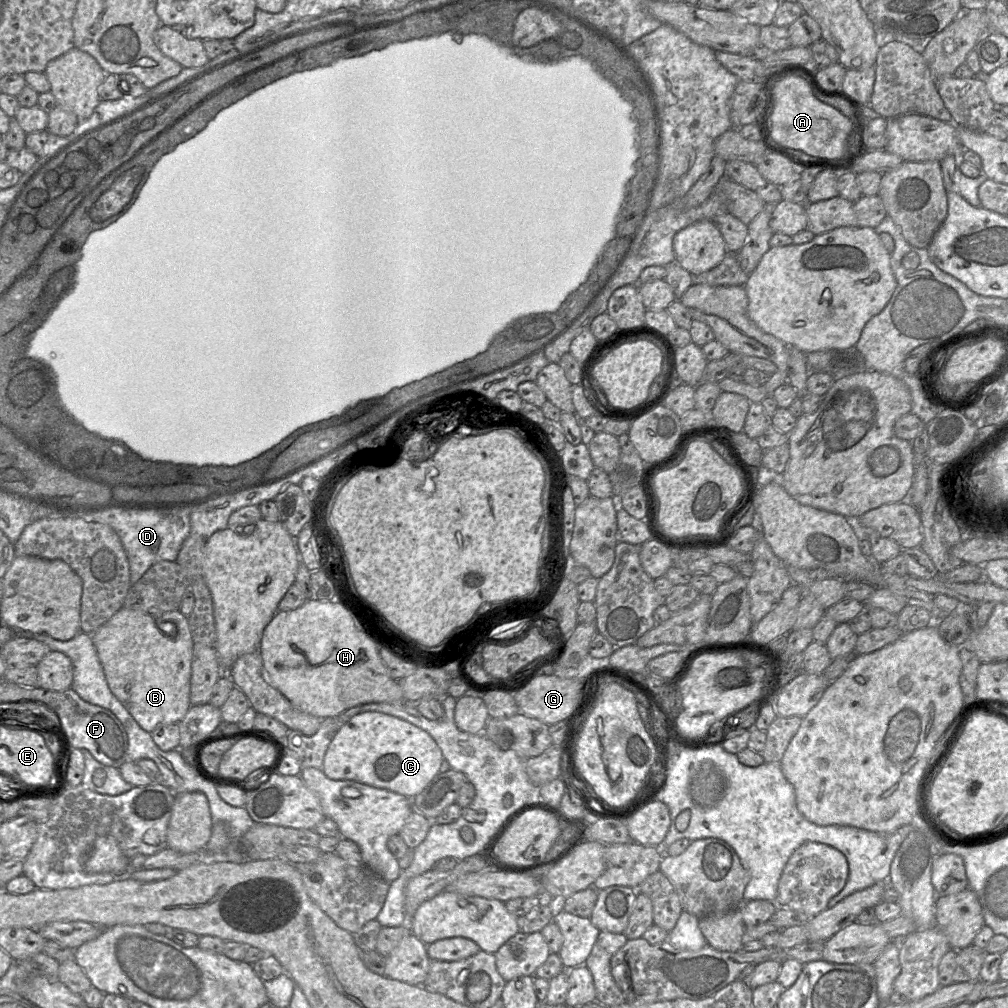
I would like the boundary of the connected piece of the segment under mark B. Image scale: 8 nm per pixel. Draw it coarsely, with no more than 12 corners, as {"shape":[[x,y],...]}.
{"shape":[[122,607],[91,634],[107,684],[151,733],[191,707],[179,610]]}

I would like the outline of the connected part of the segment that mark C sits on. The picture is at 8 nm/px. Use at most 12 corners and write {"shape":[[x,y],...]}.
{"shape":[[361,712],[323,772],[414,798],[440,772],[435,740]]}

